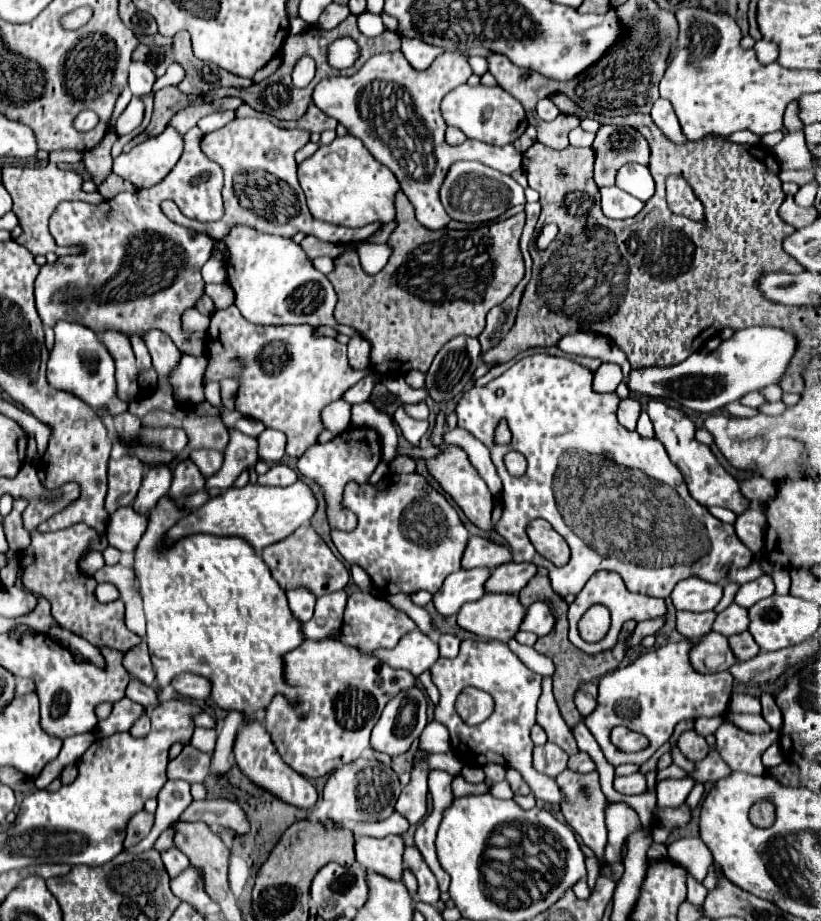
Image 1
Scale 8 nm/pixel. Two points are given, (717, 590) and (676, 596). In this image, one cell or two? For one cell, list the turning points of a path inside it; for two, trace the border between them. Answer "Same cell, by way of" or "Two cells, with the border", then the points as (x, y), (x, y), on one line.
Same cell, by way of (681, 587)

